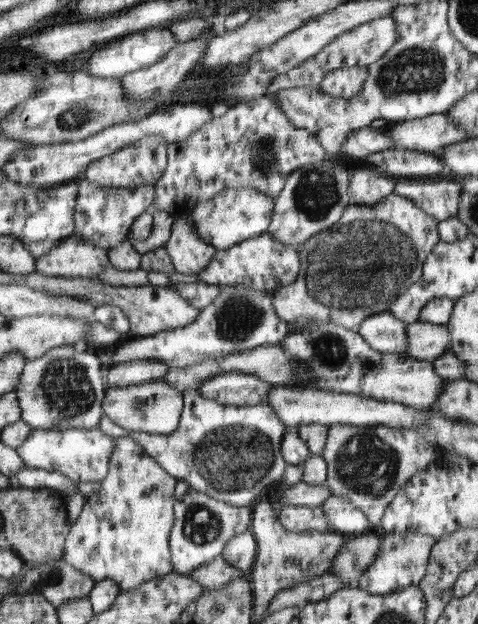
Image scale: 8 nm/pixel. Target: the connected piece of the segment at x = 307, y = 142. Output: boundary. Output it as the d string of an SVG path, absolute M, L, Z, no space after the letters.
M275 90L269 91L259 98L231 106L227 114L211 118L189 138L168 147L163 178L153 186L156 198L151 211L178 216L229 188L254 188L277 199L293 171L323 161L323 148L317 135L289 122L287 114L275 102Z

